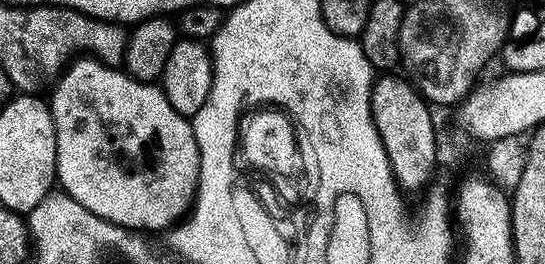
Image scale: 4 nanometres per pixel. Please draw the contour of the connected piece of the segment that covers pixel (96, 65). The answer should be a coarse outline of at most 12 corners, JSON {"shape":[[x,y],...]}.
{"shape":[[76,58],[51,92],[59,187],[144,234],[189,215],[191,119]]}

